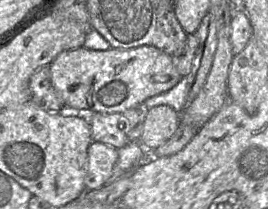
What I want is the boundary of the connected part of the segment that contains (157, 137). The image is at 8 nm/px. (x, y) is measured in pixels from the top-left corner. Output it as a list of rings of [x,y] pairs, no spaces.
[[[158,105],[148,110],[139,142],[147,152],[168,141],[180,125],[180,113],[168,105]]]

